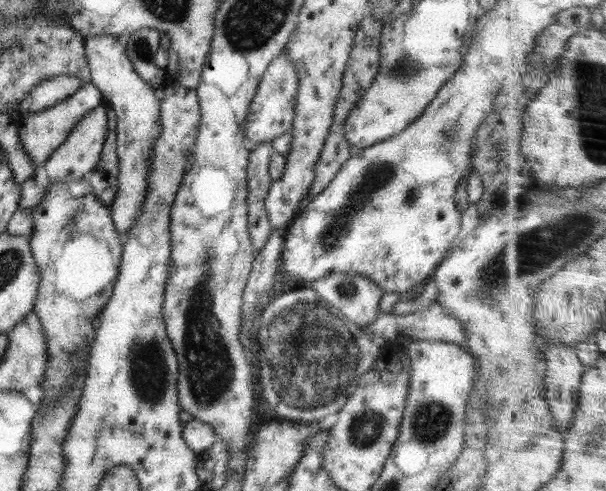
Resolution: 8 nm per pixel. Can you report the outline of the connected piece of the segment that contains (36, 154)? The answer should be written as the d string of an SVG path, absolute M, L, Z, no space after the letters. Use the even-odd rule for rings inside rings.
M91 82L83 83L72 96L56 102L56 104L45 108L42 112L27 114L25 118L16 117L18 136L21 143L24 144L24 151L32 159L32 163L35 166L43 166L56 151L56 148L64 142L65 136L68 136L68 133L82 116L100 104L104 104L103 94L100 90Z

